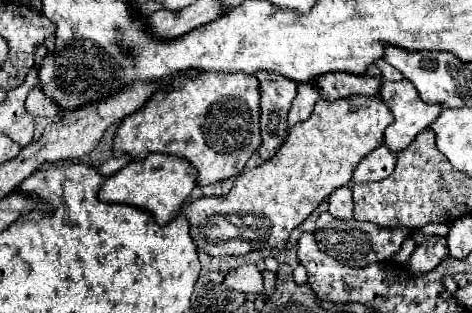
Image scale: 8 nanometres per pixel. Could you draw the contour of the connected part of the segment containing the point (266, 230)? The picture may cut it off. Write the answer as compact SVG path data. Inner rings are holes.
M379 95L343 97L343 101L319 99L311 117L289 129L289 137L273 159L239 175L225 197L203 197L181 209L191 223L195 245L213 257L285 245L291 231L327 195L351 181L359 161L383 143L383 131L391 121L391 111Z

